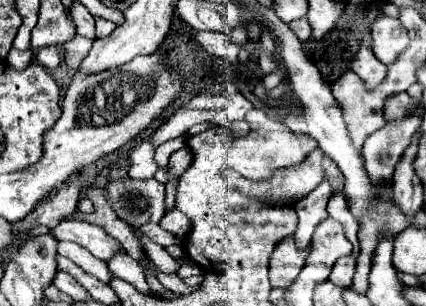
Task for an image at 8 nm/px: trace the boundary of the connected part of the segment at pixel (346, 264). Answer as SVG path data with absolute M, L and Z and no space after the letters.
M346 255L346 257L340 257L336 261L336 265L332 267L332 273L330 273L330 281L336 283L336 285L344 285L344 287L350 287L352 285L352 275L354 275L354 267L356 267L356 259L352 255Z

